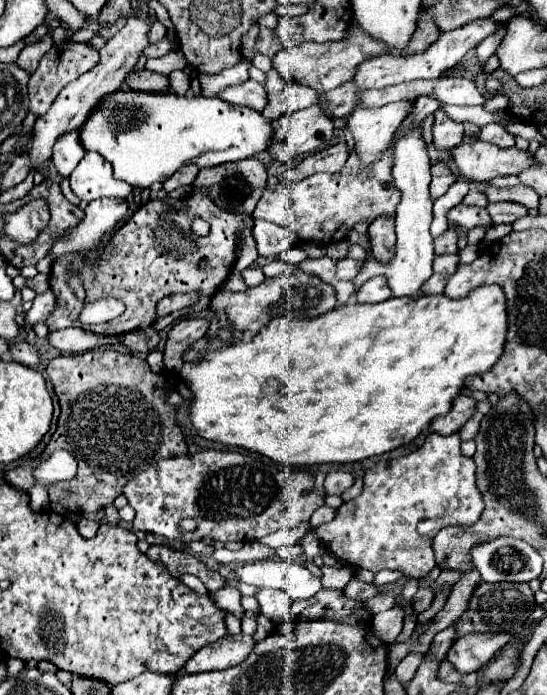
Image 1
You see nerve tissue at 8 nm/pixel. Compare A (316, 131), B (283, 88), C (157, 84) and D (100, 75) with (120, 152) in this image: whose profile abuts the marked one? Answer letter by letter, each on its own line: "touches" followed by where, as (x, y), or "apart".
A: touches (270, 139)
B: touches (265, 118)
C: touches (145, 90)
D: touches (97, 106)

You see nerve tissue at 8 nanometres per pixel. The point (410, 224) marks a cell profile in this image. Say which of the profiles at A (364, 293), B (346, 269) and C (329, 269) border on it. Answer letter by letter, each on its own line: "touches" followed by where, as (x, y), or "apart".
A: touches (383, 277)
B: touches (361, 270)
C: apart

